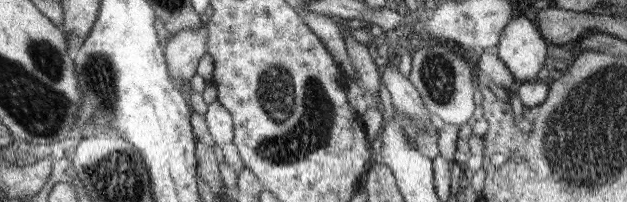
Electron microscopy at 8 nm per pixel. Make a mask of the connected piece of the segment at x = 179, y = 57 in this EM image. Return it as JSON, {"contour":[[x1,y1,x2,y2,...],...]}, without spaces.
{"contour":[[205,25,196,30,189,28,171,35,162,46,166,70,175,86,194,76,198,60,206,52,206,35]]}

